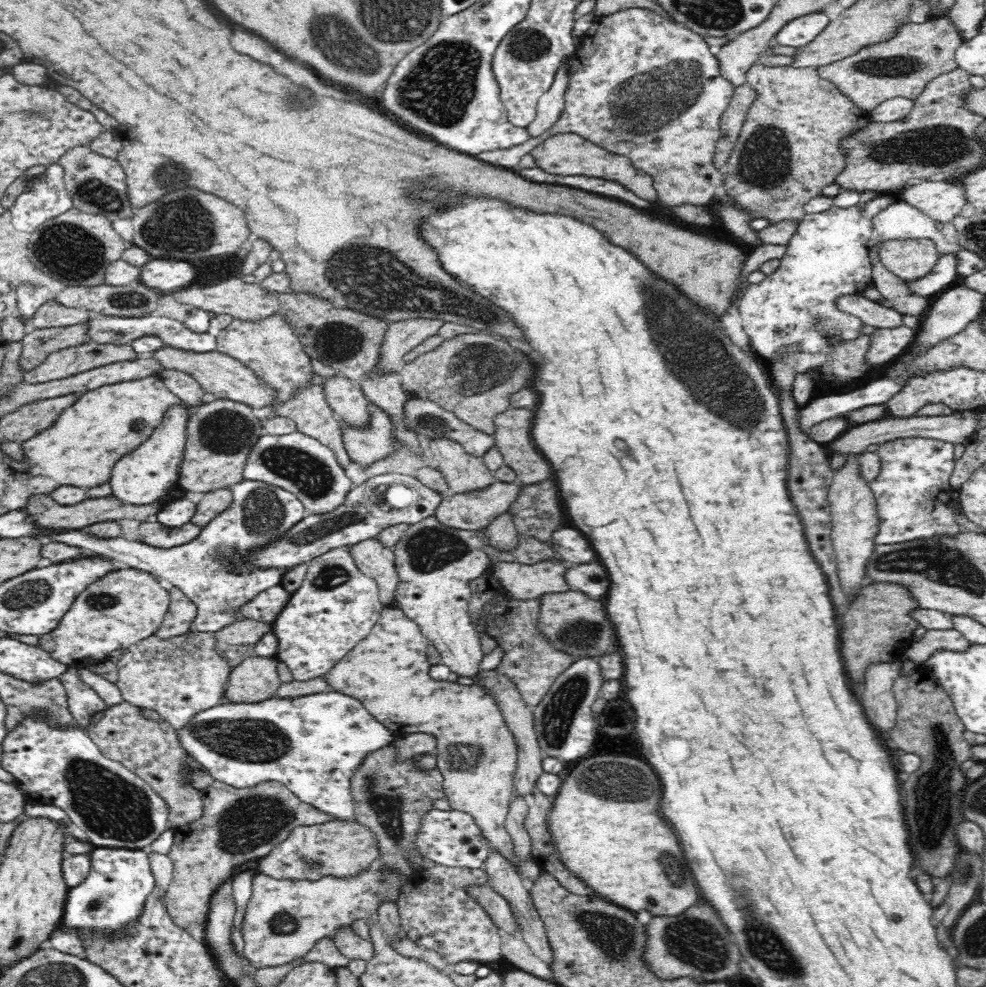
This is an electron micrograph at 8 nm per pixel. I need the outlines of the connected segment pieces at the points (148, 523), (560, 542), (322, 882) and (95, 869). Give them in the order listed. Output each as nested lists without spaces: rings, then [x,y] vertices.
[[[149,519],[140,523],[140,542],[158,548],[174,548],[187,542],[192,542],[198,538],[202,526],[192,522],[187,522],[181,527],[172,528],[162,525],[154,519]]]
[[[562,527],[552,533],[550,544],[557,554],[570,565],[596,563],[598,556],[594,547],[581,532],[571,527]]]
[[[372,866],[355,877],[342,879],[327,876],[317,881],[278,880],[256,872],[253,880],[253,895],[246,906],[246,915],[241,931],[245,942],[243,954],[255,968],[282,966],[282,964],[288,964],[296,958],[303,958],[320,939],[328,938],[334,942],[339,930],[351,928],[356,920],[370,918],[378,910],[378,904],[384,898],[397,900],[405,883],[404,877],[400,877],[398,873],[382,875],[376,866]]]
[[[171,827],[160,835],[150,846],[149,851],[145,849],[123,849],[123,848],[104,848],[96,847],[90,854],[91,869],[86,880],[69,888],[64,914],[62,914],[61,922],[55,929],[55,932],[48,938],[46,945],[53,947],[62,953],[77,955],[80,958],[86,958],[86,945],[83,943],[86,934],[98,933],[102,937],[125,937],[137,923],[139,916],[142,914],[146,899],[155,887],[155,878],[151,871],[149,854],[168,855],[174,844],[174,829]]]

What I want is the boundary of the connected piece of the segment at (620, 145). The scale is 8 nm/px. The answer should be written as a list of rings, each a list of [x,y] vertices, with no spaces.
[[[630,7],[599,16],[581,38],[580,48],[570,56],[564,110],[544,134],[504,150],[476,154],[476,158],[492,166],[514,168],[522,156],[530,156],[531,150],[550,136],[574,133],[611,153],[628,157],[636,168],[652,177],[659,201],[668,208],[707,207],[715,199],[716,188],[724,185],[720,172],[712,165],[712,158],[720,134],[720,120],[735,88],[721,75],[719,60],[710,53],[702,35],[654,11]]]

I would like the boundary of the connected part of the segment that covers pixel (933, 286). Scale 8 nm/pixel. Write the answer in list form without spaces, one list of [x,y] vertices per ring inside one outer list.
[[[958,253],[944,254],[938,260],[938,266],[919,281],[910,281],[911,290],[922,296],[937,296],[943,290],[956,285],[961,280],[958,272]]]

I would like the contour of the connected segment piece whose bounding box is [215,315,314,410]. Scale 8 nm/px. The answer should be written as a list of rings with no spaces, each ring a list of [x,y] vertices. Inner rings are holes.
[[[272,315],[260,322],[250,322],[235,317],[232,321],[227,328],[216,334],[216,350],[249,366],[262,380],[275,388],[277,397],[270,405],[270,410],[275,405],[292,398],[296,388],[306,386],[306,382],[310,382],[314,376],[310,357],[282,316]]]

